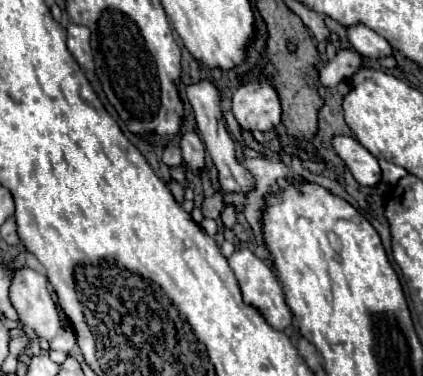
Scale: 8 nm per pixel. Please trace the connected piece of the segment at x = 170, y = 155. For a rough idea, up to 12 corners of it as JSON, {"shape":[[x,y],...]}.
{"shape":[[168,144],[161,160],[170,168],[183,164],[178,146]]}

